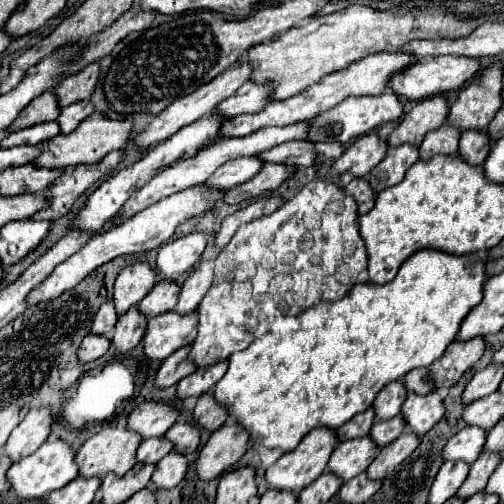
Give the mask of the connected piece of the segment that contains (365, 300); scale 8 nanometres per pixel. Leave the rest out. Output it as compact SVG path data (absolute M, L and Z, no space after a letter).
M421 249L421 251L413 253L413 257L409 257L409 261L405 261L405 265L401 265L397 277L385 285L375 285L375 283L369 285L369 283L358 283L357 281L357 285L353 285L353 289L349 289L339 301L321 301L321 303L315 303L313 307L309 307L307 311L301 311L303 313L297 313L297 315L293 315L293 311L289 311L287 315L277 315L267 331L269 333L259 337L253 345L249 345L249 349L241 351L241 353L233 353L229 357L229 369L225 373L225 377L215 385L215 399L223 407L227 407L231 419L235 419L243 429L249 431L251 443L261 443L261 445L271 447L271 449L279 447L283 451L291 451L315 427L329 427L329 429L341 427L345 421L349 421L357 413L369 409L377 397L377 391L381 391L387 383L399 379L401 375L407 375L411 369L431 365L435 359L439 359L445 353L445 349L457 337L461 321L483 299L483 285L487 281L485 263L487 263L485 255L481 257L481 253L469 253L465 257L457 257L451 253L441 253L437 249Z

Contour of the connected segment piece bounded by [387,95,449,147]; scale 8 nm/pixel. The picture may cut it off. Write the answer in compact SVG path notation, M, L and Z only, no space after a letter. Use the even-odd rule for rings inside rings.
M435 95L419 101L399 123L399 127L389 135L389 147L399 147L403 143L421 145L425 135L439 129L449 115L449 105L443 95Z

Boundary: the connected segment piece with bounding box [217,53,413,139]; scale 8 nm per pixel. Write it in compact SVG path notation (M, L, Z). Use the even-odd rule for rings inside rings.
M381 53L381 55L363 57L359 61L353 61L349 67L345 67L341 71L335 71L335 73L321 77L319 83L309 85L307 89L303 89L301 93L297 93L285 101L269 101L259 113L241 115L241 117L235 117L233 121L225 121L225 125L221 125L221 129L219 129L217 139L221 139L221 137L245 137L245 135L251 135L263 127L271 127L271 125L285 127L285 125L293 125L293 123L301 123L301 121L311 121L317 113L331 109L333 105L341 103L347 97L381 95L385 91L389 77L393 73L399 73L401 69L409 67L409 63L413 63L413 57L403 55L403 53Z

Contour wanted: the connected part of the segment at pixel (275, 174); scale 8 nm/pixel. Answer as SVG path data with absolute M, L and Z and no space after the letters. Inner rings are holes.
M263 165L255 177L251 177L249 181L229 189L223 195L223 201L229 203L229 205L237 205L245 199L259 197L265 191L275 191L293 173L295 173L295 169L285 169L283 165Z

